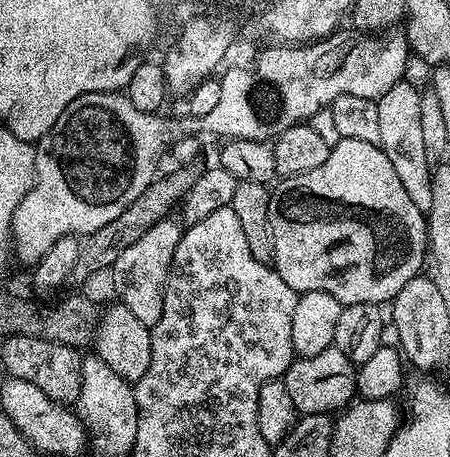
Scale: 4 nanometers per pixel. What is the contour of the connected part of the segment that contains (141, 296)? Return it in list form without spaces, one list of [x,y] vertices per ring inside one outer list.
[[[165,217],[151,228],[147,228],[147,232],[143,232],[143,236],[139,236],[139,240],[131,244],[131,248],[119,252],[119,260],[115,260],[111,267],[113,286],[121,297],[118,298],[120,305],[126,306],[144,326],[152,328],[159,316],[163,316],[165,285],[182,233],[182,223],[176,217]]]

